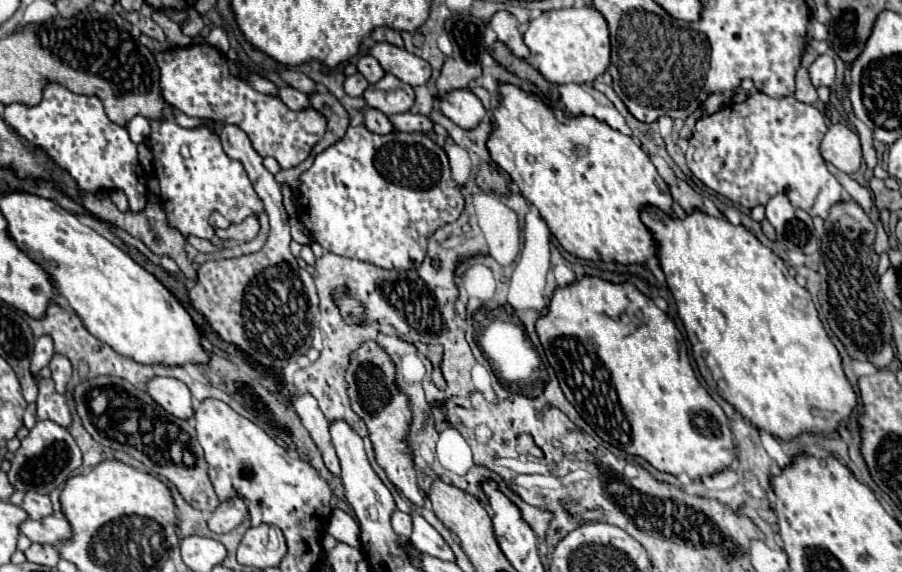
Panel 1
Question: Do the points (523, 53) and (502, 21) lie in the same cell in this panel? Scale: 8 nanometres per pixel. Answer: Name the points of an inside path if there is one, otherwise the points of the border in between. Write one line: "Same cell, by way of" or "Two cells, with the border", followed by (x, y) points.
Same cell, by way of (516, 37)

